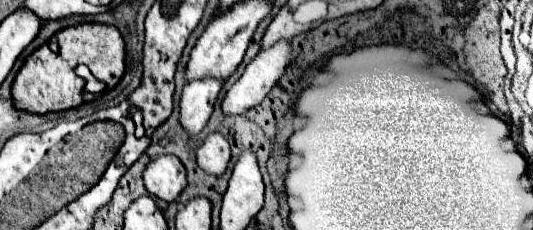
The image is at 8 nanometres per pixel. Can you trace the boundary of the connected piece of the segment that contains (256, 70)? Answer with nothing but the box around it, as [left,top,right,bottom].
[222,40,292,114]

